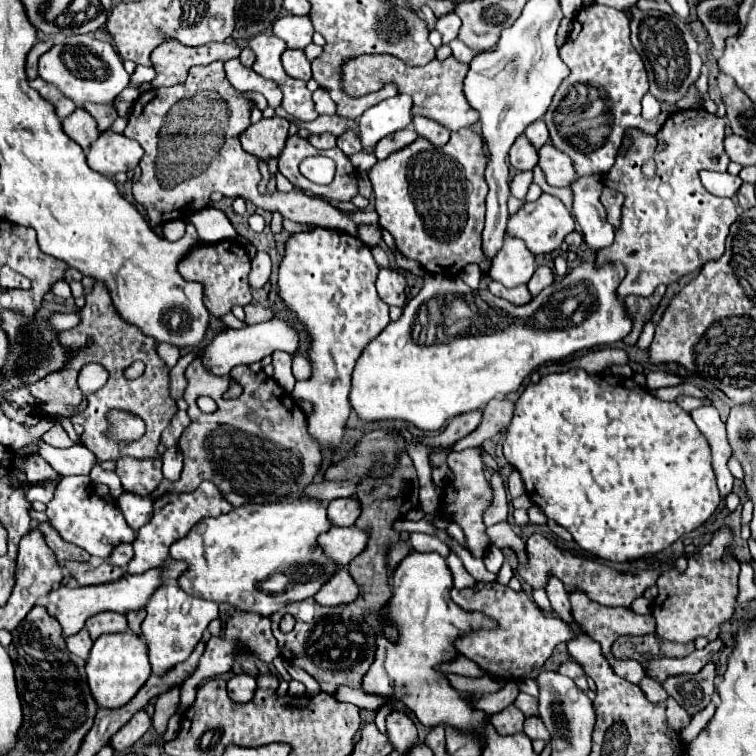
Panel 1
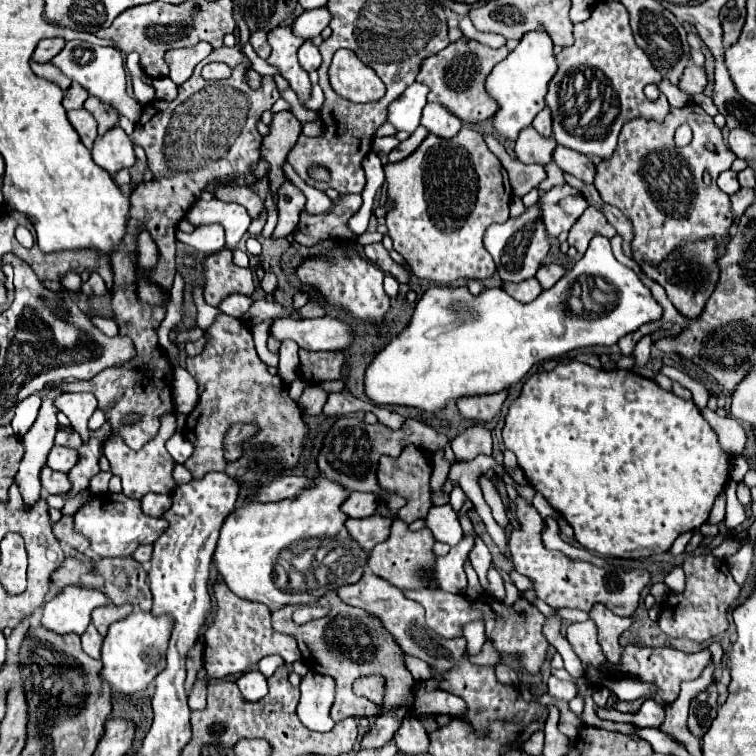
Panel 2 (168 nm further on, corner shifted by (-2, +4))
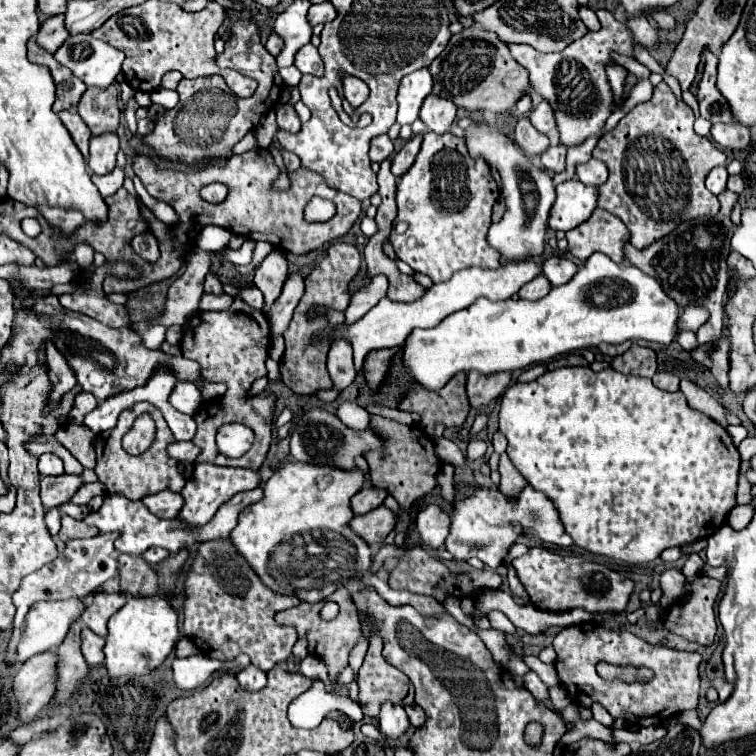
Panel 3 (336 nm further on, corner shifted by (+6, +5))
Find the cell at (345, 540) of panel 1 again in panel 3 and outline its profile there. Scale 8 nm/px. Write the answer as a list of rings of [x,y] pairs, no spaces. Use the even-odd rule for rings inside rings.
[[[381,505],[365,515],[353,517],[349,527],[361,539],[365,539],[367,545],[381,545],[385,541],[385,537],[389,535],[389,531],[395,527],[395,513],[391,509],[387,509],[385,505]]]

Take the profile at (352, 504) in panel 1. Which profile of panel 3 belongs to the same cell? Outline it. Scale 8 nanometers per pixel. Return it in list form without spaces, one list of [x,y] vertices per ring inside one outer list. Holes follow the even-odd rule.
[[[363,487],[359,493],[355,493],[355,497],[351,497],[351,511],[355,515],[365,515],[367,511],[373,511],[375,507],[379,507],[385,497],[387,497],[387,491],[383,489]]]

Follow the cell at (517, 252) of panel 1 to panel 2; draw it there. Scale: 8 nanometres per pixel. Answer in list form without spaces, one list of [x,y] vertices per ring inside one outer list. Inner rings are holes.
[[[539,202],[525,208],[525,212],[517,218],[509,218],[503,224],[493,224],[489,226],[489,230],[483,236],[485,248],[489,250],[489,254],[493,256],[495,264],[497,264],[497,272],[501,276],[503,282],[523,282],[535,276],[535,272],[541,266],[541,260],[547,256],[549,252],[549,236],[547,230],[543,226],[543,216],[541,216],[541,208]]]

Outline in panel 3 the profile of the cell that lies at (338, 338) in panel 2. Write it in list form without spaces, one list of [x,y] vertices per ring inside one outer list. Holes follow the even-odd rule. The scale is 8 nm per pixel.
[[[519,261],[519,263],[509,263],[499,269],[479,269],[479,267],[469,267],[459,273],[455,273],[449,281],[435,283],[425,291],[425,295],[413,303],[397,303],[387,297],[383,297],[369,313],[365,313],[359,321],[347,325],[335,325],[333,331],[325,331],[323,335],[333,335],[333,341],[337,339],[349,339],[353,353],[355,353],[355,367],[363,365],[363,359],[367,353],[375,349],[385,349],[385,347],[399,347],[405,343],[407,335],[415,327],[433,327],[443,321],[449,313],[455,313],[459,309],[469,307],[475,299],[487,297],[491,301],[501,301],[509,299],[515,295],[527,281],[531,281],[535,275],[541,273],[541,267],[533,261]]]

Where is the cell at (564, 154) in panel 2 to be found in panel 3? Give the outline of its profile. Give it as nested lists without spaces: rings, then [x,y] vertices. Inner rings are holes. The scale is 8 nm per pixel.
[[[589,159],[587,163],[581,163],[575,167],[575,177],[585,185],[601,185],[607,181],[607,167],[603,161]]]

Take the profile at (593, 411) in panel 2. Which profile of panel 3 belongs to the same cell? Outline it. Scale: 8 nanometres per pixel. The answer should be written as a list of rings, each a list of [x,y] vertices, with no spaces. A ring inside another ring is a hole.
[[[559,367],[555,371],[547,371],[535,381],[529,383],[515,383],[511,385],[505,395],[501,397],[501,411],[499,411],[499,433],[507,437],[507,455],[515,469],[527,479],[531,487],[545,493],[557,507],[561,521],[571,535],[573,543],[595,553],[605,555],[617,561],[625,561],[631,565],[649,563],[661,555],[663,549],[685,545],[701,537],[709,537],[715,533],[723,523],[727,513],[735,507],[735,491],[737,491],[737,471],[741,457],[737,453],[737,447],[733,445],[729,433],[715,423],[711,417],[691,409],[685,401],[685,395],[681,391],[669,393],[661,391],[651,383],[651,379],[635,377],[635,375],[623,375],[615,369],[605,371],[591,371],[589,367]]]

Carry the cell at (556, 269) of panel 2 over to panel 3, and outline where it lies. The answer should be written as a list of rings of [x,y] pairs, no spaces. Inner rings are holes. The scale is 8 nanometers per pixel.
[[[549,257],[543,261],[541,269],[543,275],[551,281],[551,285],[563,285],[575,275],[577,265],[565,257]]]

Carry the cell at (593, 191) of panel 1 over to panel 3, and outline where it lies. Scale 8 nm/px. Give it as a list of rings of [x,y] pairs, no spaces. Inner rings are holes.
[[[593,253],[583,263],[583,267],[579,267],[575,277],[567,285],[553,287],[539,301],[525,301],[525,299],[489,301],[481,297],[467,309],[451,313],[449,317],[445,317],[443,323],[439,323],[433,329],[413,329],[411,335],[405,339],[401,363],[411,383],[419,383],[427,391],[439,391],[457,373],[477,371],[485,377],[501,371],[511,373],[541,361],[549,361],[557,355],[575,349],[597,347],[601,343],[617,345],[627,339],[645,339],[669,345],[679,331],[677,319],[679,319],[679,307],[671,297],[667,297],[667,293],[653,277],[645,275],[637,267],[619,267],[619,263],[611,261],[603,253]]]

